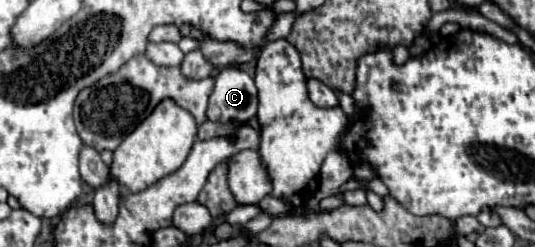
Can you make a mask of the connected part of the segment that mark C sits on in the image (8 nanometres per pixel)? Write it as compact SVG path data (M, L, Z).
M238 66L222 68L214 78L214 90L208 102L208 120L248 122L256 116L256 86L248 72Z

